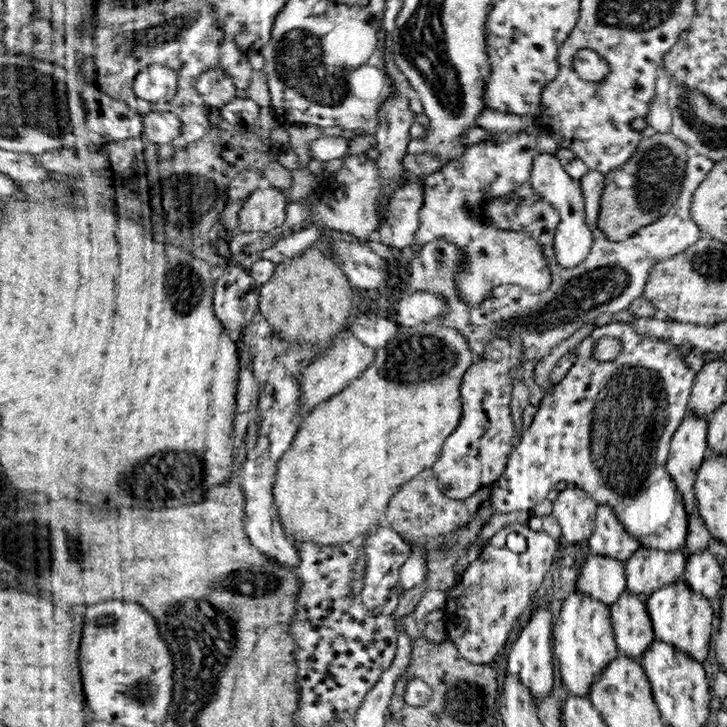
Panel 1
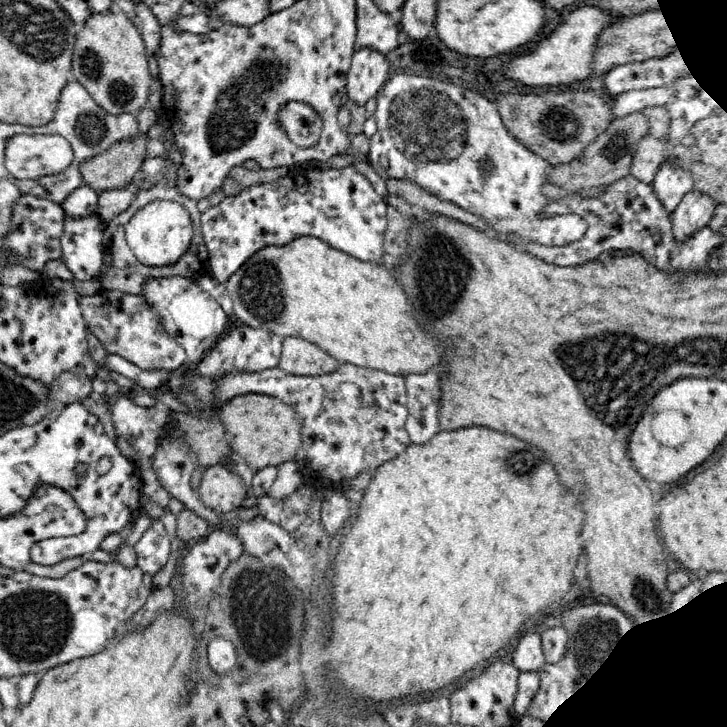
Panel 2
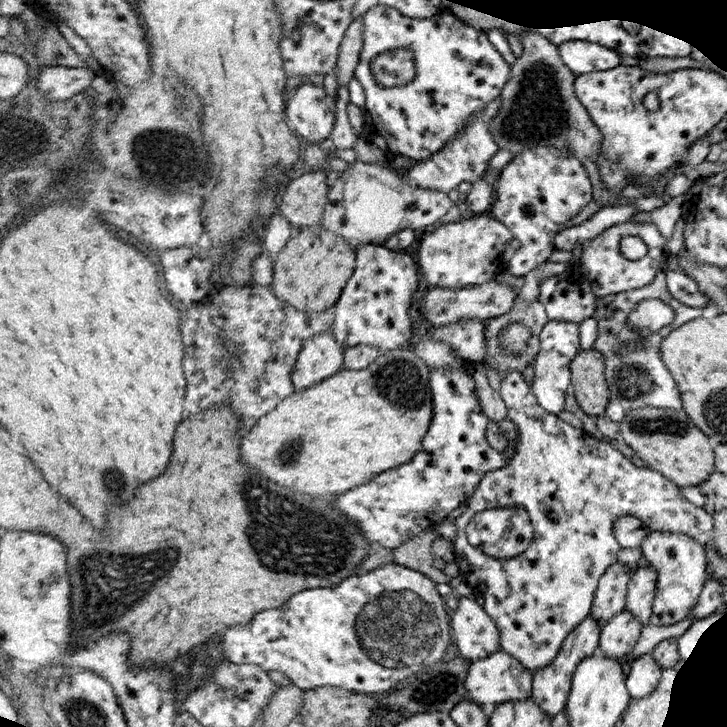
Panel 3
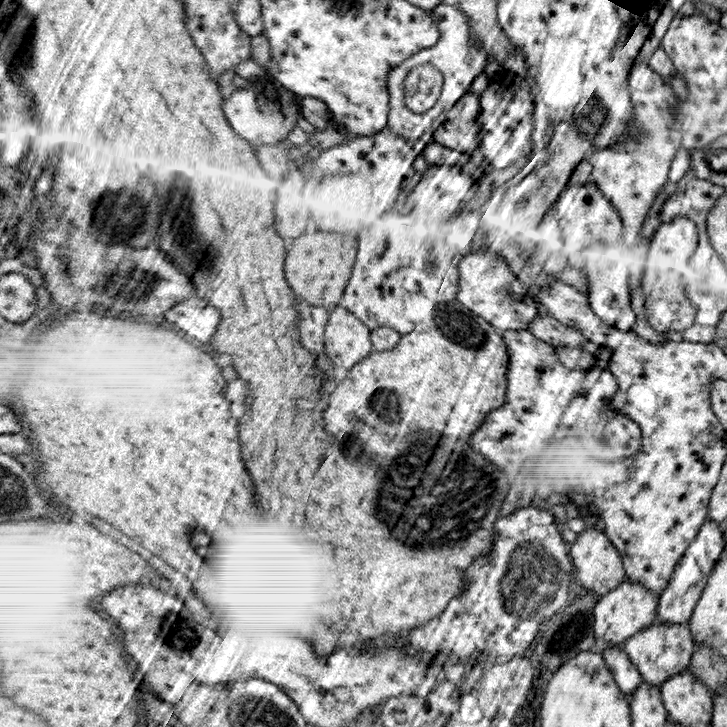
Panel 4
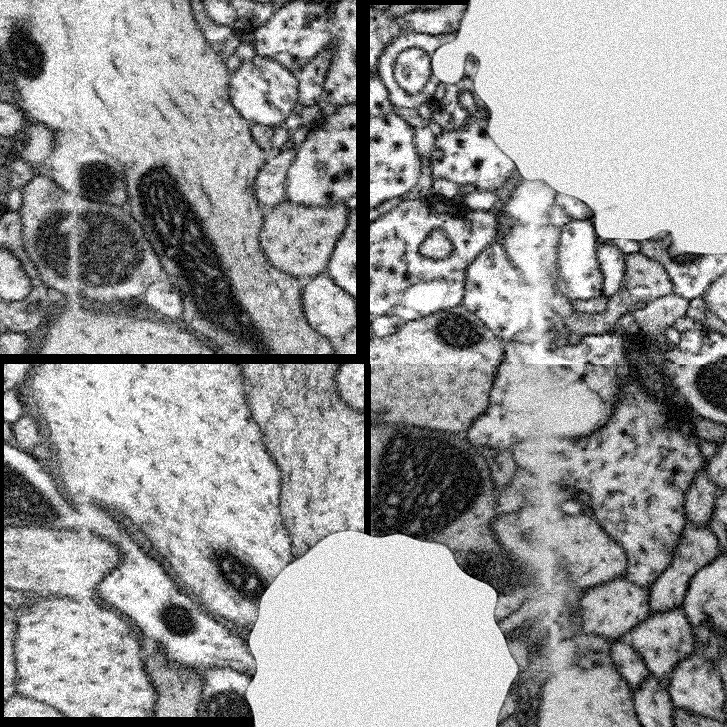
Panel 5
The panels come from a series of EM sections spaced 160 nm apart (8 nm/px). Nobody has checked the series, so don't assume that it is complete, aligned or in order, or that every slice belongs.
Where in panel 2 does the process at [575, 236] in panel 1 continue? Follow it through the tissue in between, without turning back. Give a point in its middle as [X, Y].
[82, 252]

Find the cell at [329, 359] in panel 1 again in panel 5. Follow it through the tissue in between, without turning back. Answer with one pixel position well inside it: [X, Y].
[332, 310]

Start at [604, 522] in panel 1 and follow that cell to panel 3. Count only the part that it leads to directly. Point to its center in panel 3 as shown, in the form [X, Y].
[501, 679]

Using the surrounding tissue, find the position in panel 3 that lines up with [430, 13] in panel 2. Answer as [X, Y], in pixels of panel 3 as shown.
[467, 717]

